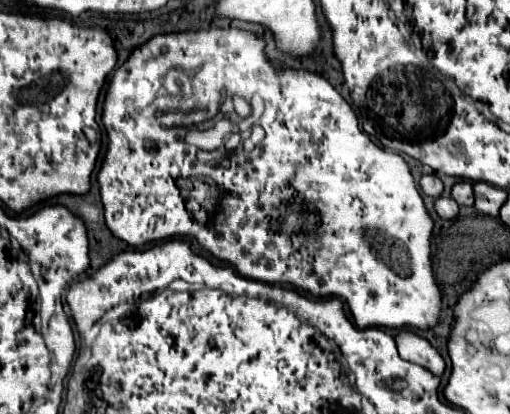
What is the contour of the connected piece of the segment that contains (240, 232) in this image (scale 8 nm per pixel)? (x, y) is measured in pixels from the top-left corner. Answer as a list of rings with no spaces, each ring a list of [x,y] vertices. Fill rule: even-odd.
[[[213,27],[209,31],[169,33],[169,35],[157,35],[151,41],[147,41],[145,45],[137,47],[131,53],[131,57],[115,71],[111,85],[109,85],[107,99],[105,99],[105,109],[103,109],[103,125],[107,129],[109,149],[107,149],[103,167],[97,177],[101,183],[101,201],[105,207],[107,227],[111,229],[111,233],[115,237],[125,241],[127,245],[145,245],[145,243],[151,243],[157,239],[169,239],[169,237],[193,237],[199,241],[199,245],[205,251],[209,251],[213,257],[223,255],[225,263],[235,265],[235,269],[249,279],[257,279],[257,281],[271,283],[271,285],[293,285],[303,291],[309,291],[315,297],[339,295],[343,301],[347,301],[349,309],[355,317],[355,323],[361,329],[375,327],[375,325],[385,325],[385,327],[395,327],[395,329],[403,329],[403,327],[411,325],[411,327],[425,329],[425,327],[437,325],[439,309],[441,309],[441,293],[435,283],[433,267],[431,267],[431,247],[429,245],[431,245],[433,221],[431,221],[429,213],[425,211],[425,203],[423,203],[421,193],[417,189],[417,183],[409,171],[409,165],[403,161],[401,155],[387,151],[385,147],[375,143],[367,133],[359,129],[359,121],[357,121],[357,115],[353,113],[351,105],[331,87],[329,81],[325,81],[323,77],[319,77],[311,71],[295,71],[295,69],[275,71],[277,67],[273,67],[265,59],[263,47],[265,47],[263,39],[259,39],[257,35],[253,35],[249,31],[241,31],[241,29],[233,29],[233,27],[227,27],[227,29]],[[241,93],[253,93],[263,99],[265,109],[255,123],[265,129],[265,139],[251,153],[245,153],[247,157],[231,159],[231,165],[227,169],[219,167],[219,169],[203,171],[203,167],[195,165],[197,163],[195,159],[187,159],[185,155],[181,155],[183,139],[177,139],[175,129],[189,129],[191,125],[213,119],[219,113],[221,103],[225,99],[231,99],[235,95],[241,97]],[[295,203],[301,203],[306,207],[305,229],[301,231],[301,225],[296,224],[291,237],[281,236],[287,207],[295,205]]]

